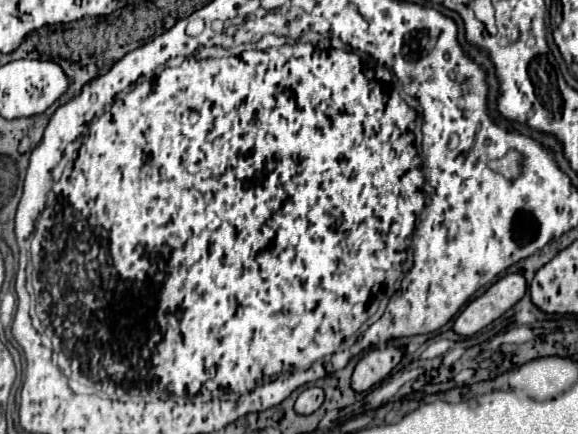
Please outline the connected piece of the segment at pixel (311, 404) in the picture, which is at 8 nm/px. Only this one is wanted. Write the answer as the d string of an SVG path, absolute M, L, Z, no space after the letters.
M305 388L295 400L295 412L313 414L323 404L323 398L325 398L325 394L321 388Z

